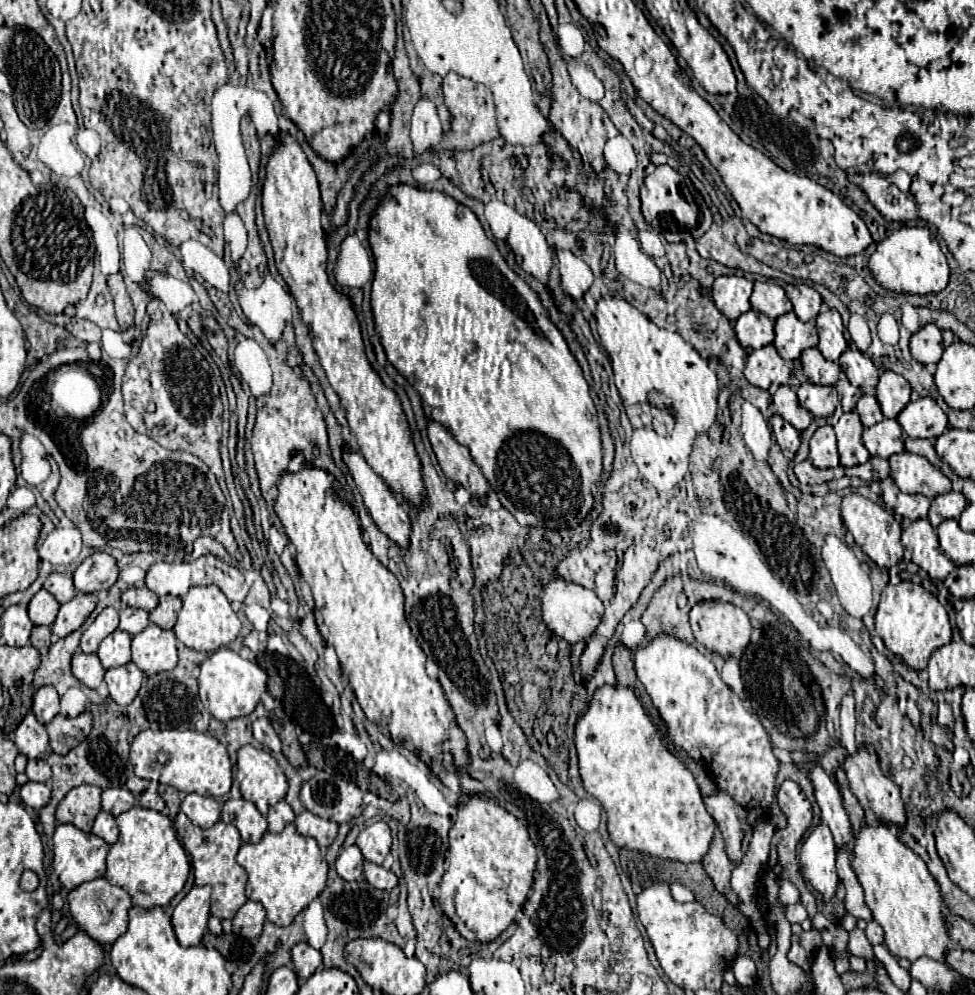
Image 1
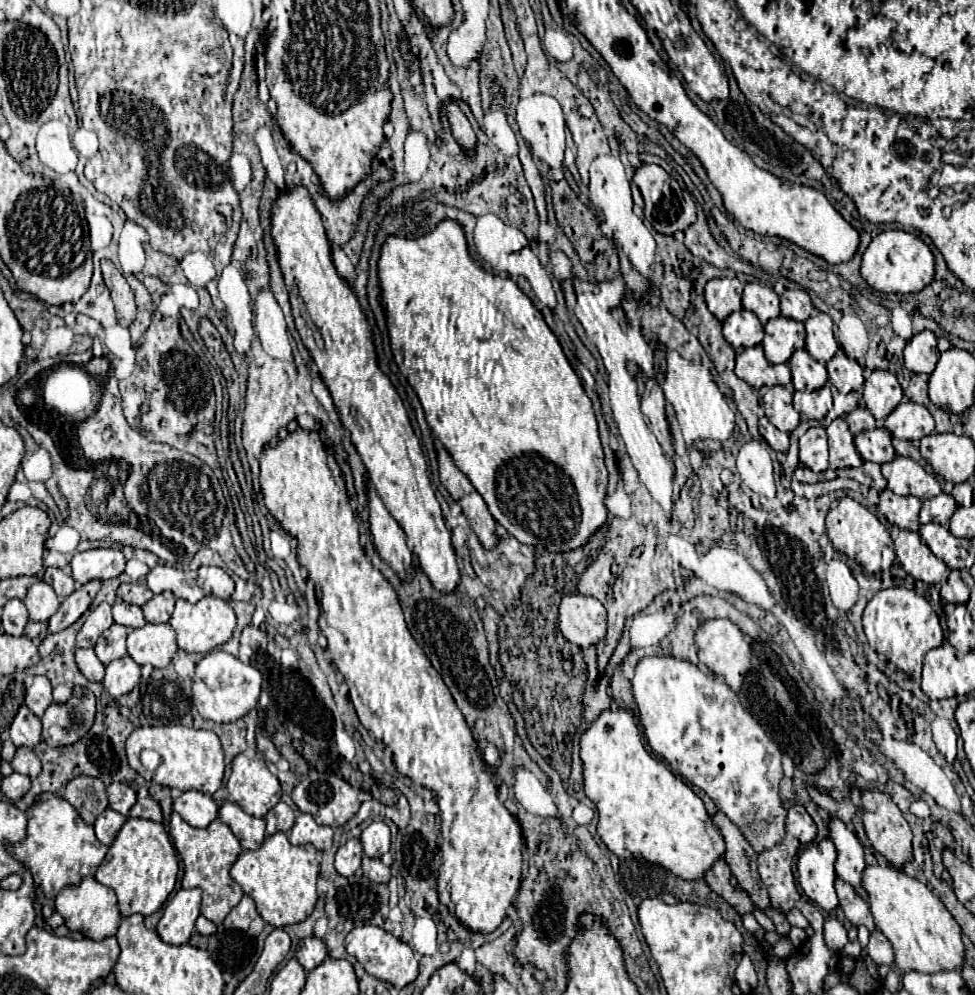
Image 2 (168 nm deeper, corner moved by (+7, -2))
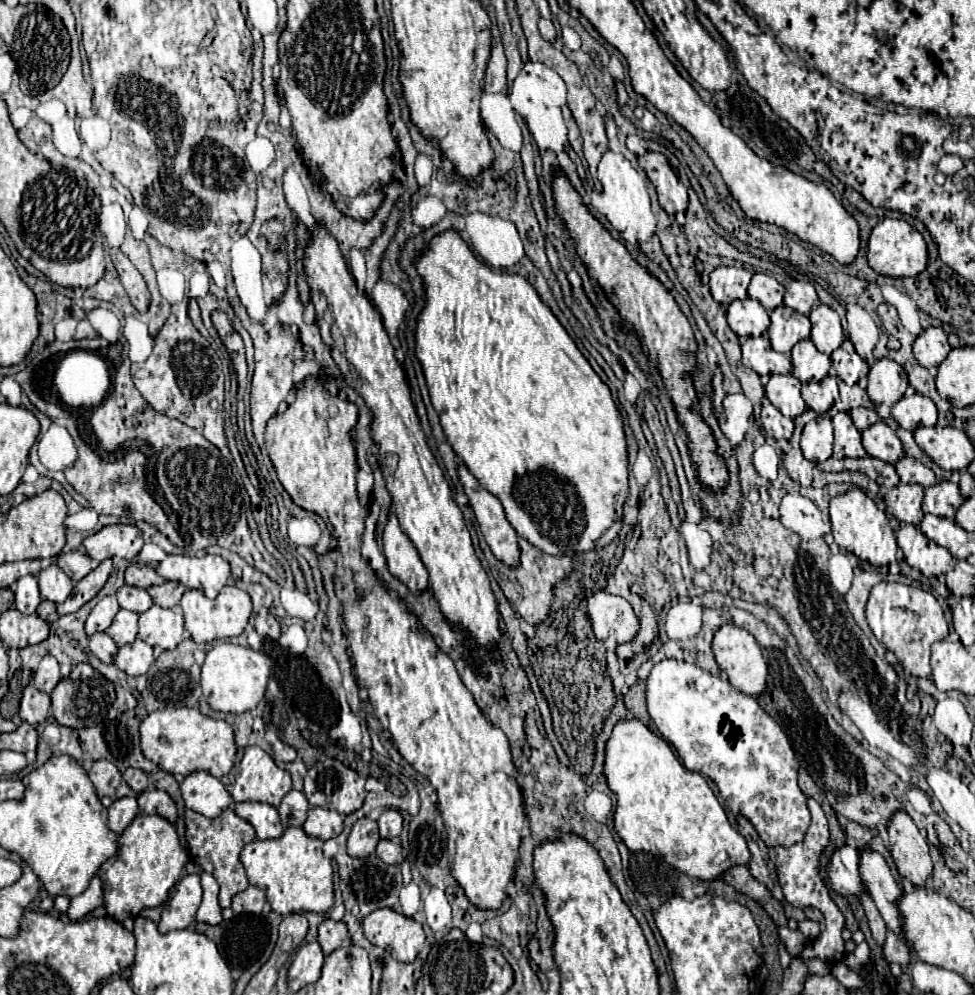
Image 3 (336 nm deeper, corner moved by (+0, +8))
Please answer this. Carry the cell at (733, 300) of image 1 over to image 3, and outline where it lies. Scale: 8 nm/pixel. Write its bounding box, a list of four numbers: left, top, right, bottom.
[710,267,752,309]

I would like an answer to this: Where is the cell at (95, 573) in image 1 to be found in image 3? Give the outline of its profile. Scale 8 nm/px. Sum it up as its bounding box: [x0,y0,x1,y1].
[84,525,144,559]

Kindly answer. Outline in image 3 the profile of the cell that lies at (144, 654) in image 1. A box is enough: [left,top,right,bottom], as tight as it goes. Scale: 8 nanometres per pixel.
[138,605,184,649]

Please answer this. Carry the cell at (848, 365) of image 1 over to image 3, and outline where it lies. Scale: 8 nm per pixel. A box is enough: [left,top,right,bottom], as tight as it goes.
[830,339,868,385]

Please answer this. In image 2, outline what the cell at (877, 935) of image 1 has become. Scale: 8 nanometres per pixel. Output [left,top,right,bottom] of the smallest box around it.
[867,931,893,965]

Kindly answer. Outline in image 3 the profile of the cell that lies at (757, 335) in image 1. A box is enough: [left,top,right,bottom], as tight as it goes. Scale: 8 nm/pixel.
[726,297,770,337]

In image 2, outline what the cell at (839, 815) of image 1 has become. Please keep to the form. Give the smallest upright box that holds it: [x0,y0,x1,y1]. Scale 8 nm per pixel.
[827,817,867,899]

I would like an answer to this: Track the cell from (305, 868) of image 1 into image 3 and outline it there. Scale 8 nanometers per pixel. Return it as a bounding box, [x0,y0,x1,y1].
[242,827,334,915]

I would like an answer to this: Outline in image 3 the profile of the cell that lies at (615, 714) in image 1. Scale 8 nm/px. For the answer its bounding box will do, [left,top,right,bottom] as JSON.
[604,719,750,881]

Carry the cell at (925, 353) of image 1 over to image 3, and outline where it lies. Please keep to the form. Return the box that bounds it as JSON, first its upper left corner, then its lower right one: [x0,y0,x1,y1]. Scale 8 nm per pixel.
[914,327,948,369]

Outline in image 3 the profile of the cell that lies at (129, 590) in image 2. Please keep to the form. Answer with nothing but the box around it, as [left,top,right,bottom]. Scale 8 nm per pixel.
[126,563,164,589]

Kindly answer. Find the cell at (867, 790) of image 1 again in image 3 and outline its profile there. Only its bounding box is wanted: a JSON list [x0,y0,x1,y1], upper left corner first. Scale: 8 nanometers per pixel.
[888,813,932,887]

